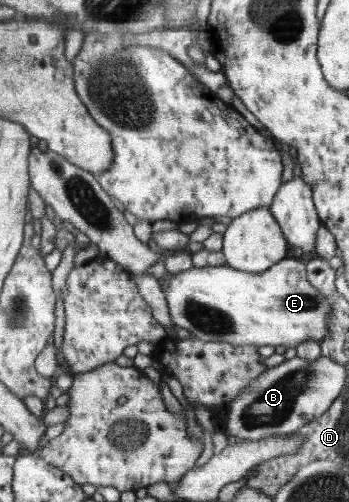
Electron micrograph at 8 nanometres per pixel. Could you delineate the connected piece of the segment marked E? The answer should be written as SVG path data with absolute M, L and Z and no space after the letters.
M291 255L269 268L269 271L261 273L243 272L228 265L213 266L213 268L191 267L189 270L174 274L164 291L173 323L203 341L228 342L234 346L271 345L288 348L297 347L307 340L323 342L327 336L331 336L331 325L329 325L331 303L310 283L305 262Z

